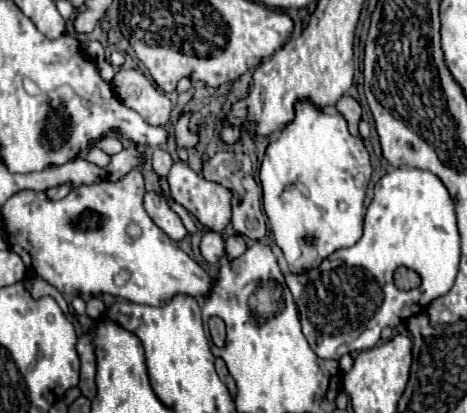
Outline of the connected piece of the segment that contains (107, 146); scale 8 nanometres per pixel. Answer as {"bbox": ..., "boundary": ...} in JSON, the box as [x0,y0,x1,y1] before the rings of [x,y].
{"bbox":[95,133,123,155],"boundary":[[[107,133],[105,137],[101,137],[101,141],[97,141],[95,145],[97,145],[99,149],[103,149],[105,153],[109,153],[109,155],[115,155],[115,153],[119,153],[119,151],[123,149],[121,141],[119,141],[113,133]]]}

